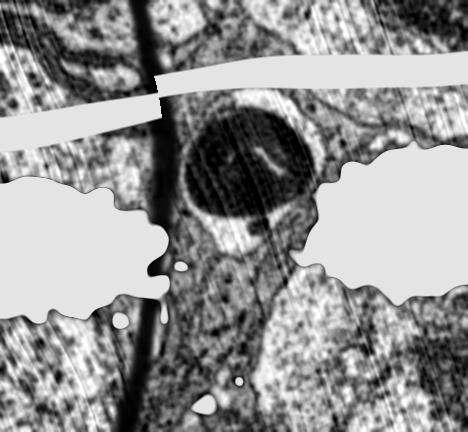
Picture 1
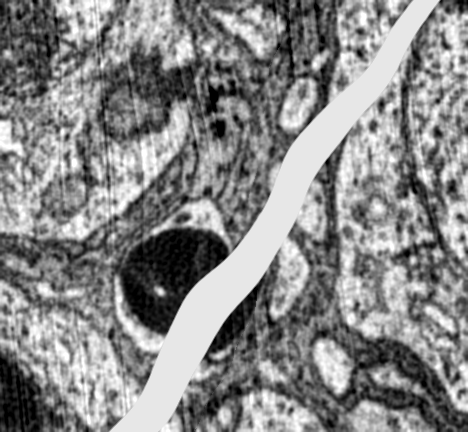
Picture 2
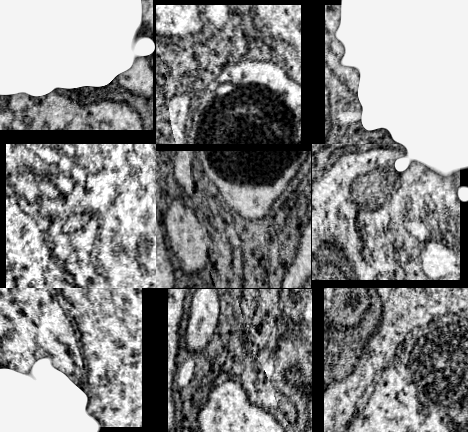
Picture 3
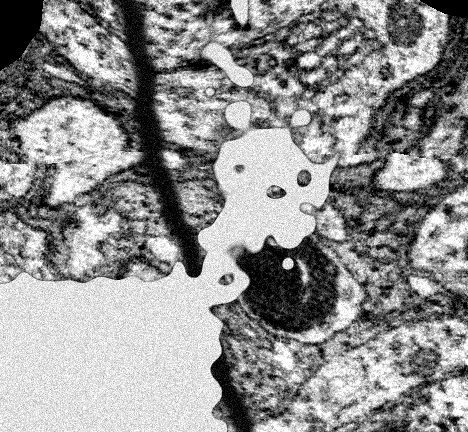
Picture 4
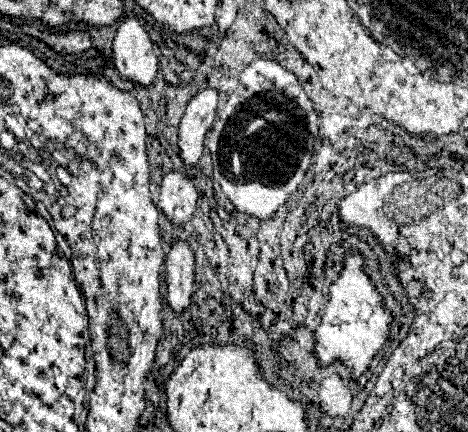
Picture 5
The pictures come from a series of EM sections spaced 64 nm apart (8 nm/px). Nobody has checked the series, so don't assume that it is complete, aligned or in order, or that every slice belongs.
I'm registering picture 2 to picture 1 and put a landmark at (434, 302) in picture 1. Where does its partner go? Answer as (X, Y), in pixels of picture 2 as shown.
(26, 121)

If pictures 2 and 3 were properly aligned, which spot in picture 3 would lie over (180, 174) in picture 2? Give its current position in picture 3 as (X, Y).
(279, 250)

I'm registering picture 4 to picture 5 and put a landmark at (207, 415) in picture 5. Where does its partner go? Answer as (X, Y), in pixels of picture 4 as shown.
(57, 128)

